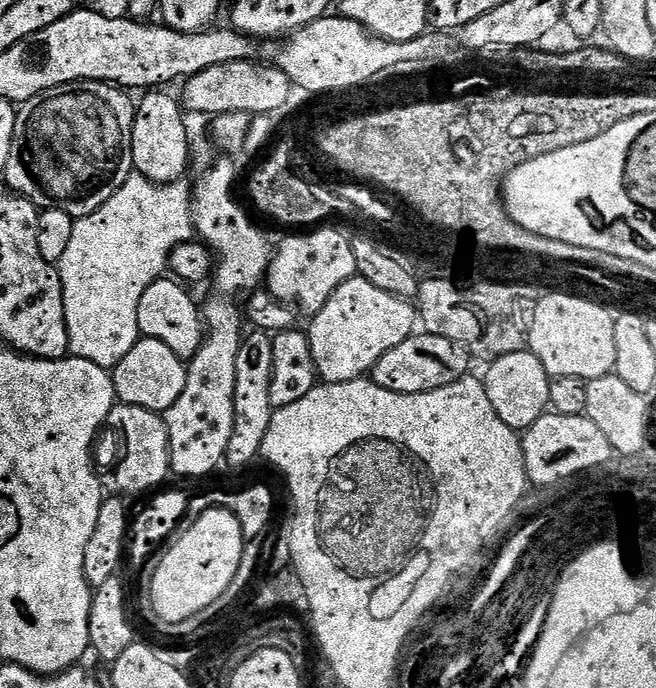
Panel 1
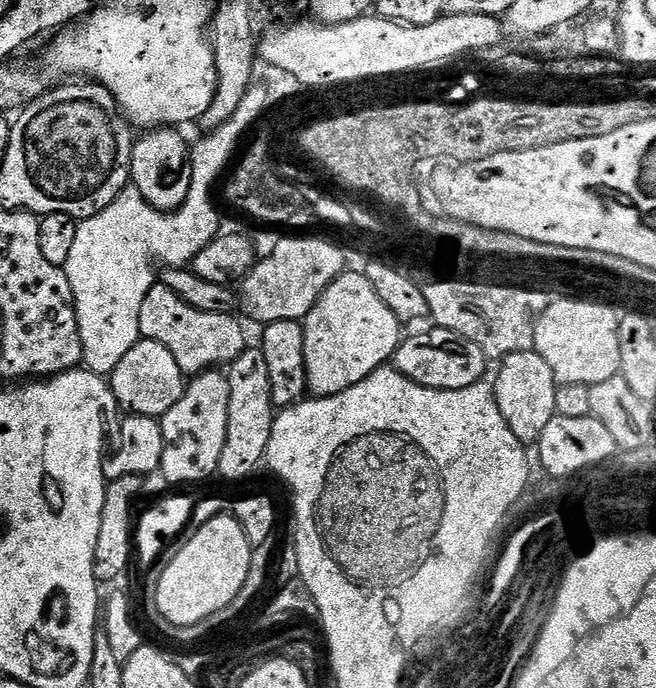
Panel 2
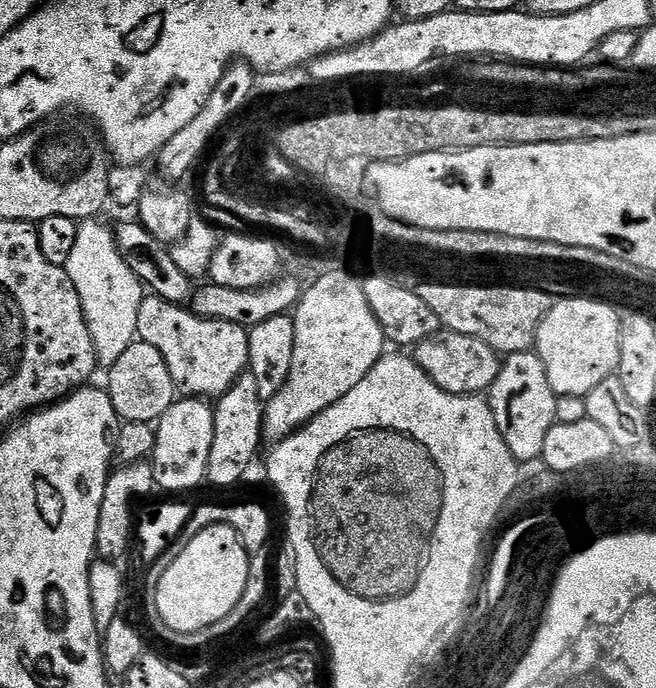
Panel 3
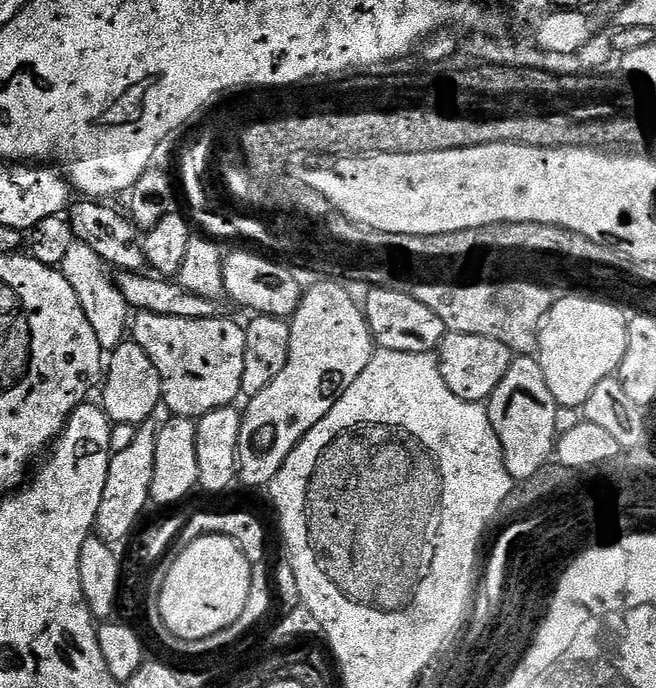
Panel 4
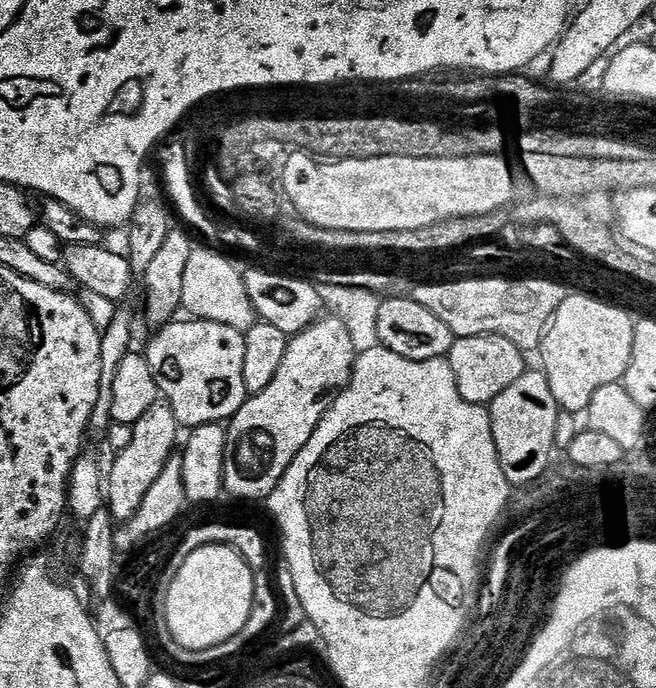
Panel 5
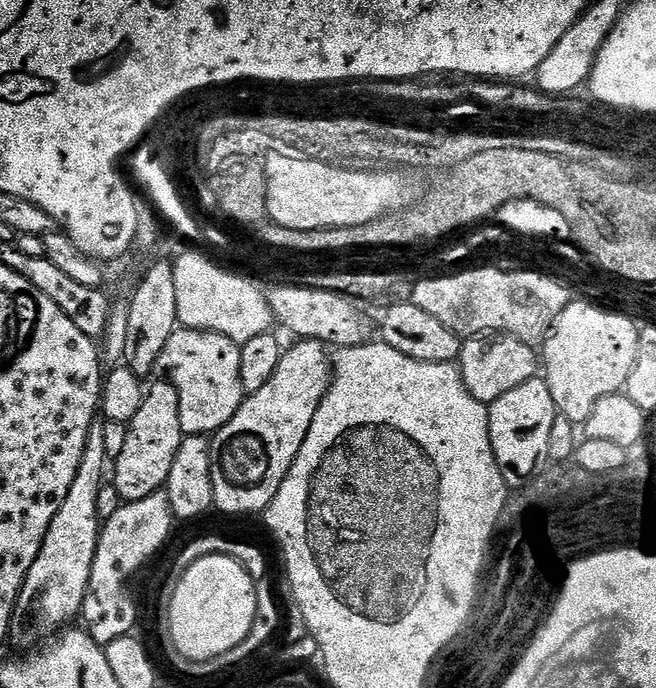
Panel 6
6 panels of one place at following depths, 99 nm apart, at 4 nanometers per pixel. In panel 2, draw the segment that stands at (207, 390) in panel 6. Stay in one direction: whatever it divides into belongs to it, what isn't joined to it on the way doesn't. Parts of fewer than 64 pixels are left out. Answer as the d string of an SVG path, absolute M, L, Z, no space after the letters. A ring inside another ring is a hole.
M157 282L152 285L146 298L142 298L142 306L135 313L134 320L140 323L139 335L145 340L162 342L162 346L174 354L174 362L178 362L185 377L191 378L201 372L227 366L244 352L244 328L234 317L227 312L206 314L202 310L194 310L194 306L182 302L174 290L170 290L163 282Z

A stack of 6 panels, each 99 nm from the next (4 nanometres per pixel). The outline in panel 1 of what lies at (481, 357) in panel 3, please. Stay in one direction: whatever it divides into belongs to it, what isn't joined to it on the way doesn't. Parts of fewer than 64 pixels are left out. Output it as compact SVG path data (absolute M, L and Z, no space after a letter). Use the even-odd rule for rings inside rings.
M421 331L406 338L406 342L398 342L394 350L386 350L382 358L372 367L370 378L382 390L394 390L398 394L426 394L430 390L438 390L442 386L450 386L469 375L468 368L474 364L474 357L466 350L466 346L458 346L458 342L450 342L450 338L438 338L434 334Z

